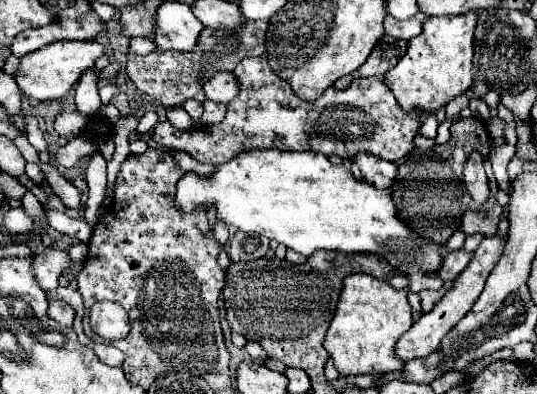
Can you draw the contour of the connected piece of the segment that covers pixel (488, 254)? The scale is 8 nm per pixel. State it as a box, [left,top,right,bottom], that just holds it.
[396,236,504,362]

